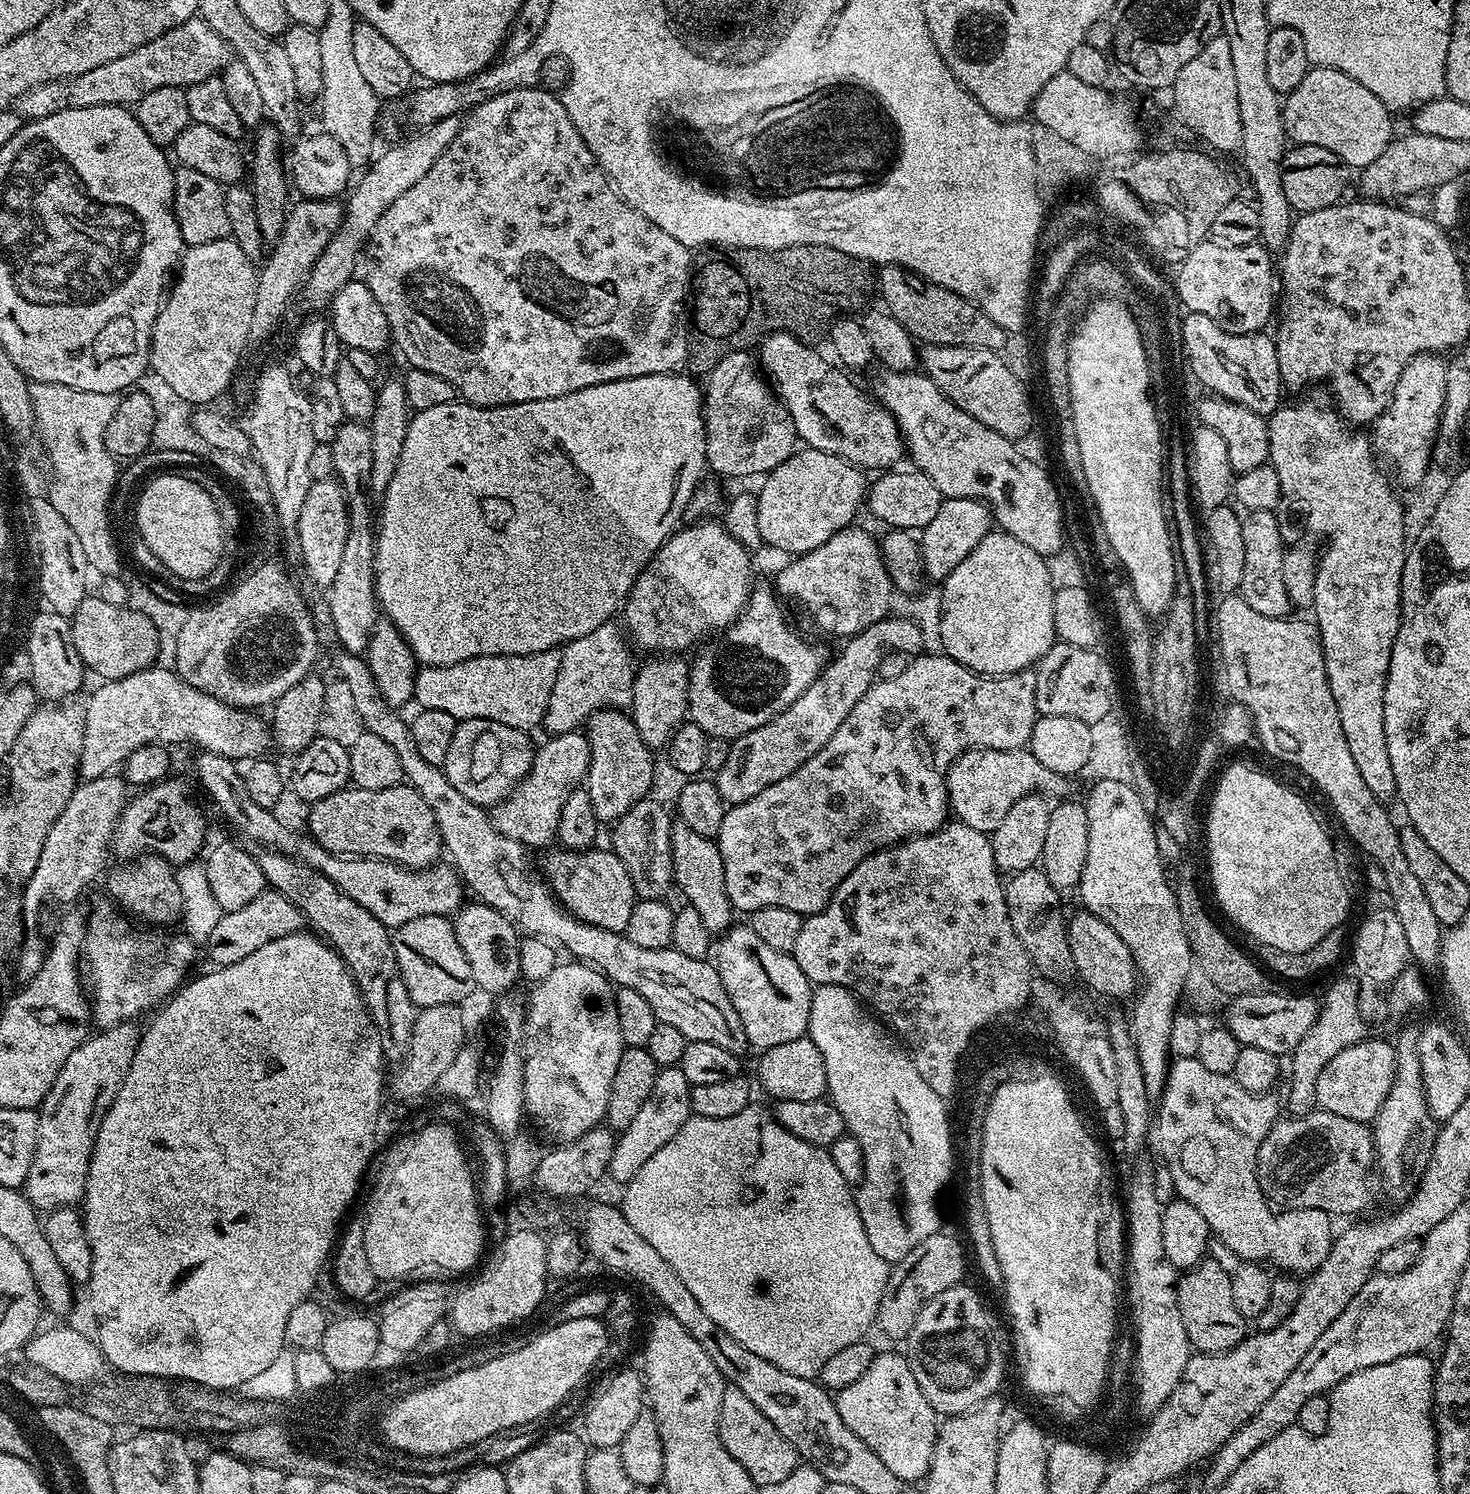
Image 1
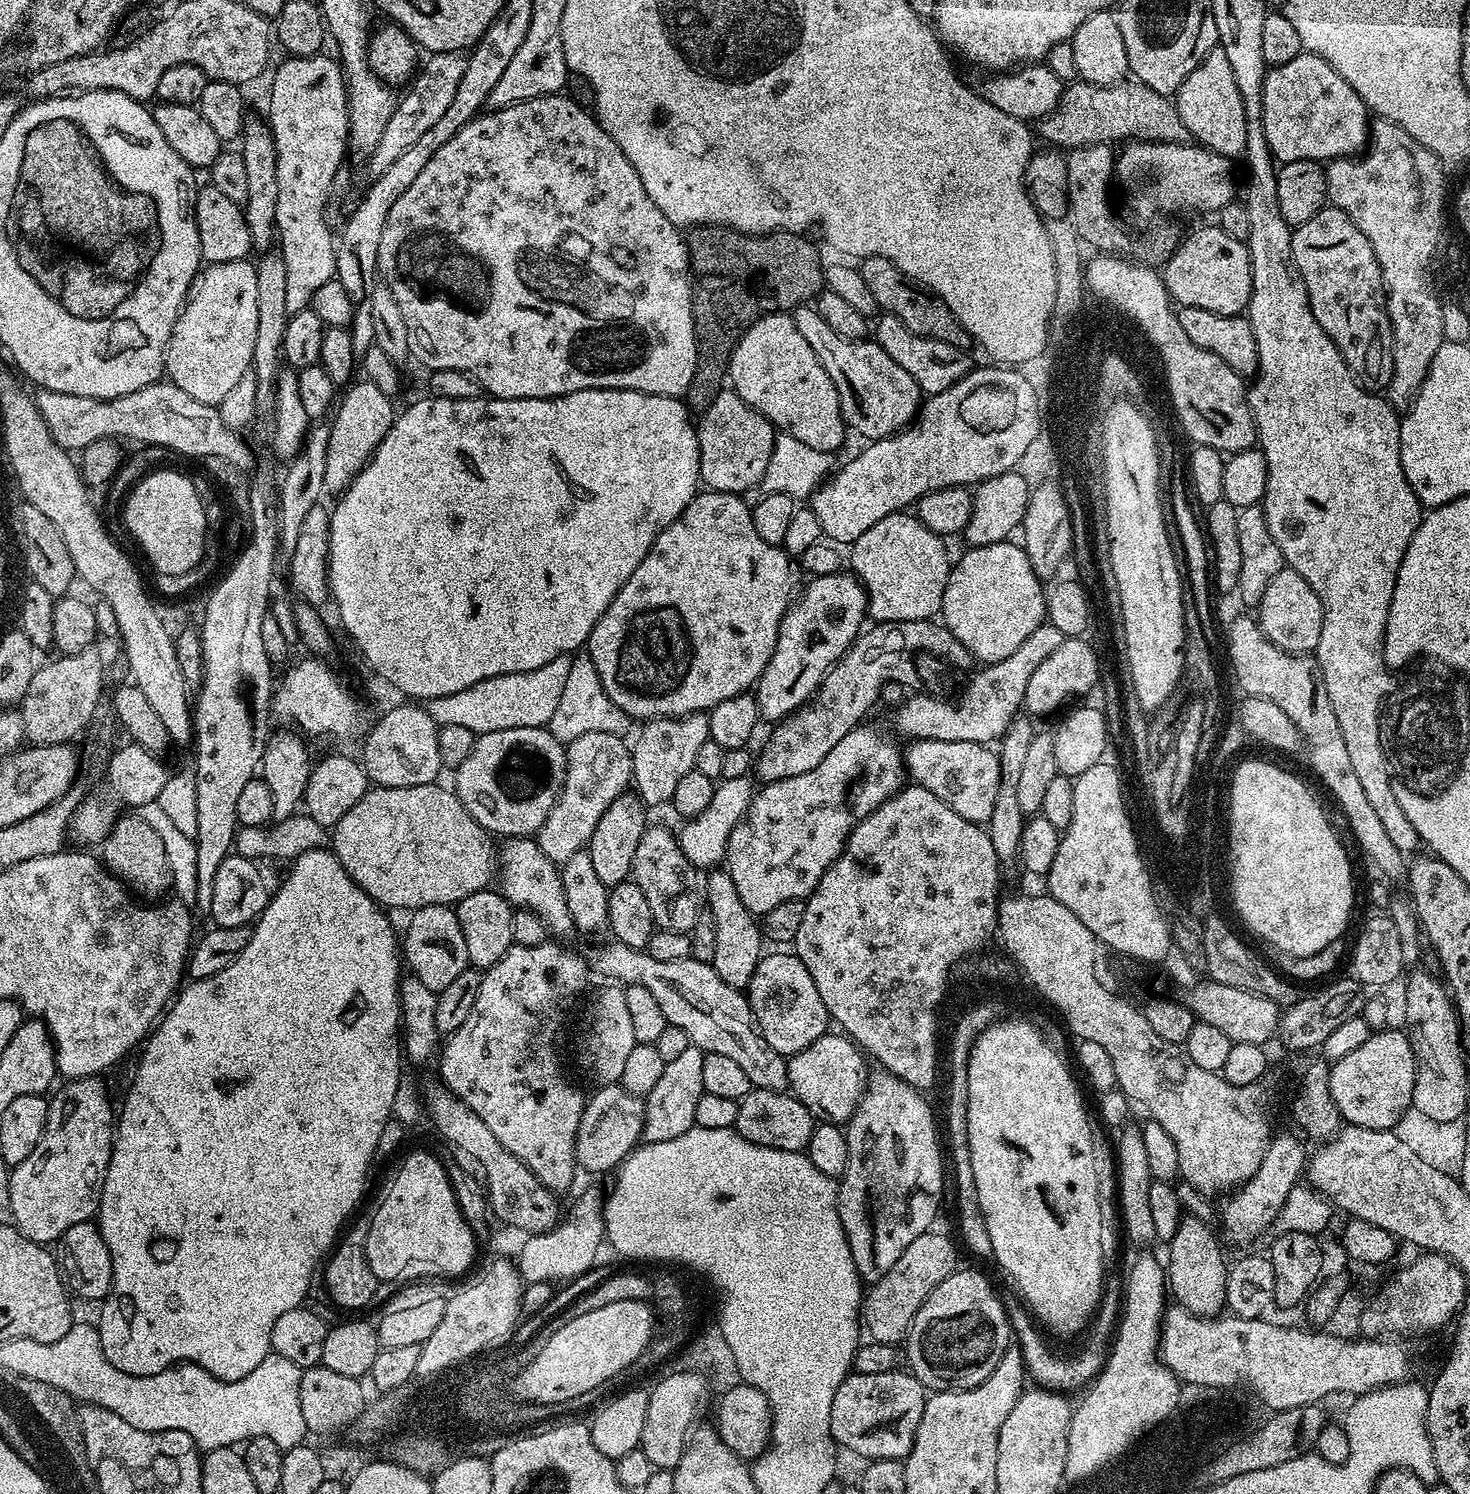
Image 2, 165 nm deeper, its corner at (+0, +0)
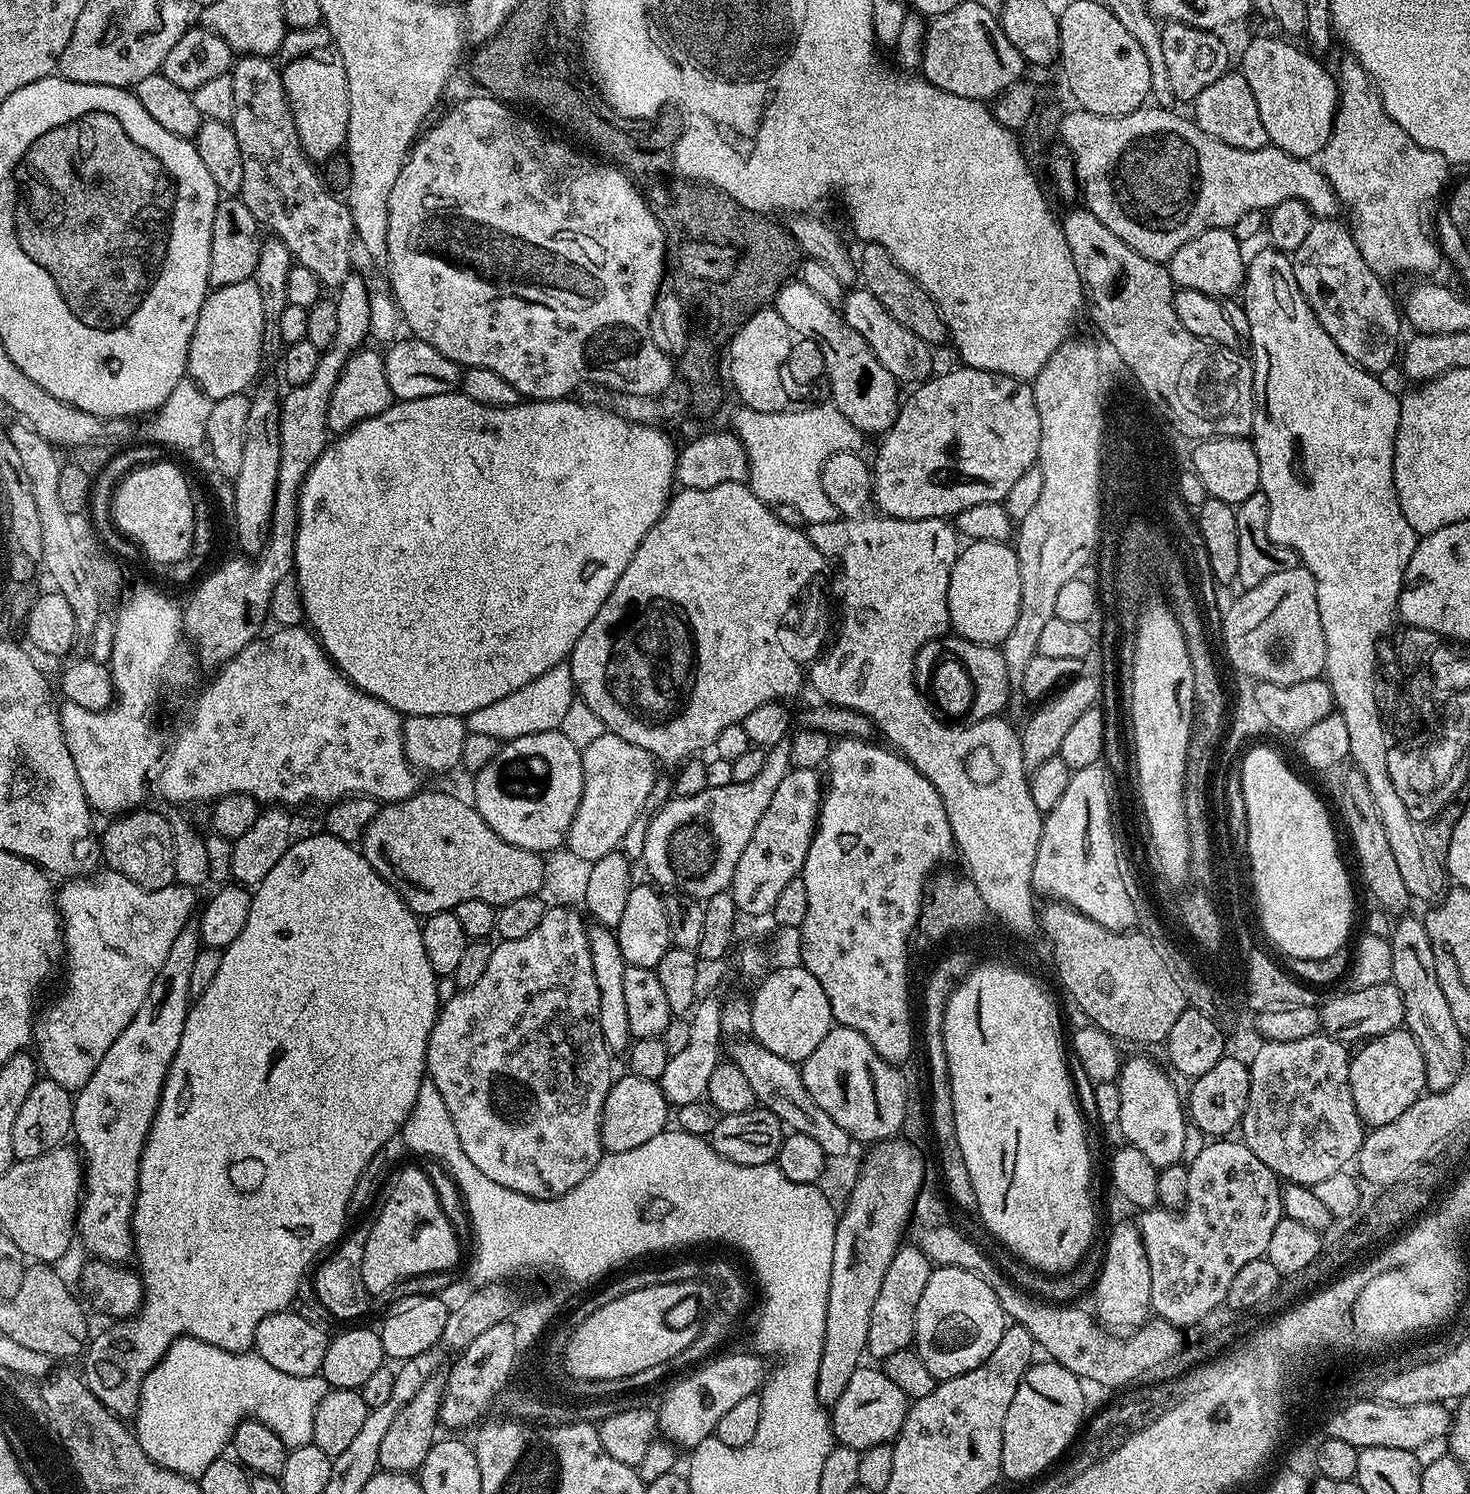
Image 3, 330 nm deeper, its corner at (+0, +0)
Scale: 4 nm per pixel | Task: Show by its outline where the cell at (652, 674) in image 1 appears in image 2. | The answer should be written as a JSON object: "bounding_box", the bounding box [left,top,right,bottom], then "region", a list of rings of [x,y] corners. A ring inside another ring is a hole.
{"bounding_box":[631,712,709,805],"region":[[[695,712],[679,718],[661,718],[649,720],[643,725],[636,745],[631,745],[632,754],[632,784],[635,795],[644,801],[645,805],[667,805],[671,801],[679,780],[685,774],[690,774],[696,767],[698,749],[702,742],[709,740],[708,717],[705,713]]]}

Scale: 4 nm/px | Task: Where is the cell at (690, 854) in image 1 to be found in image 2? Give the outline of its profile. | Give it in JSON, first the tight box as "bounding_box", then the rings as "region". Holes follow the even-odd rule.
{"bounding_box":[702,870,762,989],"region":[[[712,870],[702,880],[702,896],[706,901],[706,910],[714,918],[715,949],[712,969],[726,986],[747,989],[750,978],[758,966],[762,955],[762,928],[757,917],[742,902],[734,882],[727,871]]]}

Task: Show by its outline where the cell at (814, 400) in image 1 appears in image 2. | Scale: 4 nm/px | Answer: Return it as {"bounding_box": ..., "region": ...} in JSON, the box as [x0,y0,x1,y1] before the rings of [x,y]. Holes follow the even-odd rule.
{"bounding_box":[726,312,846,454],"region":[[[769,312],[767,316],[755,320],[732,347],[726,376],[731,391],[738,393],[742,402],[746,402],[755,412],[761,412],[781,433],[798,438],[798,442],[806,442],[806,446],[814,446],[814,450],[829,454],[836,454],[843,446],[846,425],[844,415],[840,412],[838,390],[834,390],[830,374],[826,374],[822,362],[818,362],[818,354],[810,350],[810,342],[798,334],[796,321],[789,313]]]}

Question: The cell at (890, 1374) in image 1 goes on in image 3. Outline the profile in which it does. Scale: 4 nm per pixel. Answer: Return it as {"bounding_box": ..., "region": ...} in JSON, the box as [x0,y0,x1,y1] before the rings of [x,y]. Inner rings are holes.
{"bounding_box":[830,1366,910,1450],"region":[[[861,1366],[854,1370],[842,1398],[831,1405],[830,1419],[832,1434],[836,1444],[845,1444],[857,1450],[863,1450],[879,1444],[892,1444],[899,1436],[904,1419],[908,1413],[910,1401],[890,1378],[879,1368]]]}

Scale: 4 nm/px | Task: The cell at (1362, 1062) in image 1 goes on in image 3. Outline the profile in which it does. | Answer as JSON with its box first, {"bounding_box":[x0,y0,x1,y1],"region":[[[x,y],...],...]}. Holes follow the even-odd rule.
{"bounding_box":[1349,1027,1425,1129],"region":[[[1403,1027],[1395,1028],[1381,1036],[1361,1043],[1349,1059],[1350,1094],[1354,1094],[1354,1106],[1360,1119],[1369,1129],[1394,1122],[1398,1114],[1414,1106],[1418,1097],[1425,1095],[1424,1059],[1418,1042]]]}

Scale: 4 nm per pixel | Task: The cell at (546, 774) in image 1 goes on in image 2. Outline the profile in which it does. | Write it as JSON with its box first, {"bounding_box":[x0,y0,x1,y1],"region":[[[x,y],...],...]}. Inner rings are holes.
{"bounding_box":[534,733,632,866],"region":[[[588,733],[566,744],[566,774],[560,796],[550,810],[546,822],[534,839],[542,854],[562,866],[573,854],[585,851],[588,840],[598,826],[598,818],[606,814],[606,806],[614,798],[625,795],[632,784],[632,754],[629,745],[610,733]]]}

